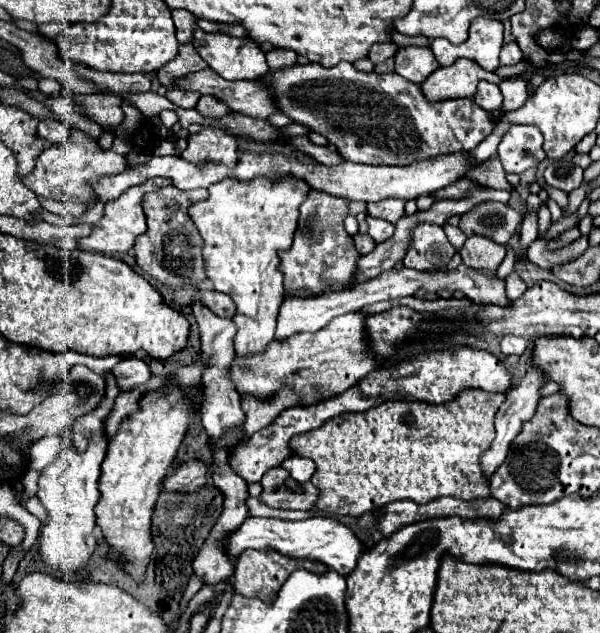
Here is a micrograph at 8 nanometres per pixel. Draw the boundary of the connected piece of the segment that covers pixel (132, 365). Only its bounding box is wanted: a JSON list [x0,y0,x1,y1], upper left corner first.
[112,356,152,390]

